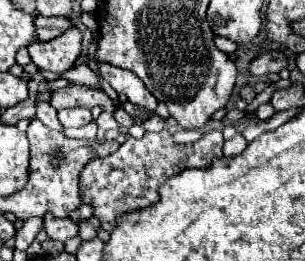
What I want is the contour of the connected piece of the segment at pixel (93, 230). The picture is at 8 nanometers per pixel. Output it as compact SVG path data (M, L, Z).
M91 216L89 220L83 220L83 222L79 222L79 238L81 240L93 240L97 236L99 228L101 228L99 218Z

